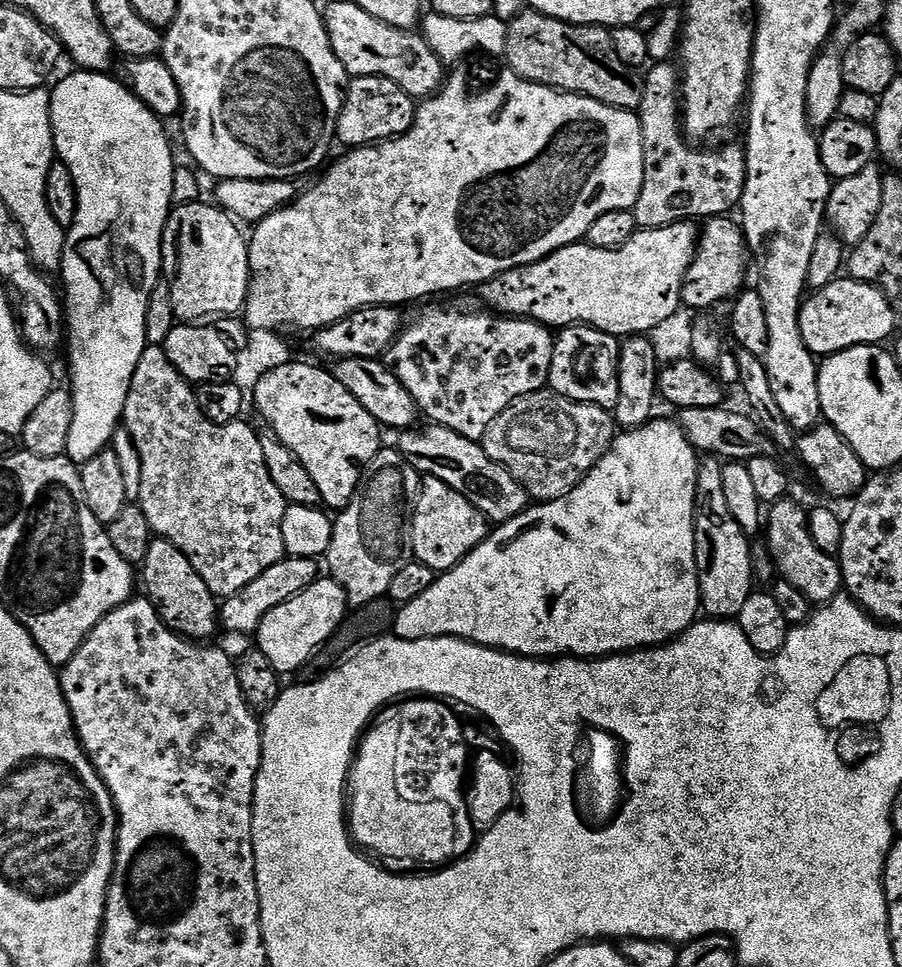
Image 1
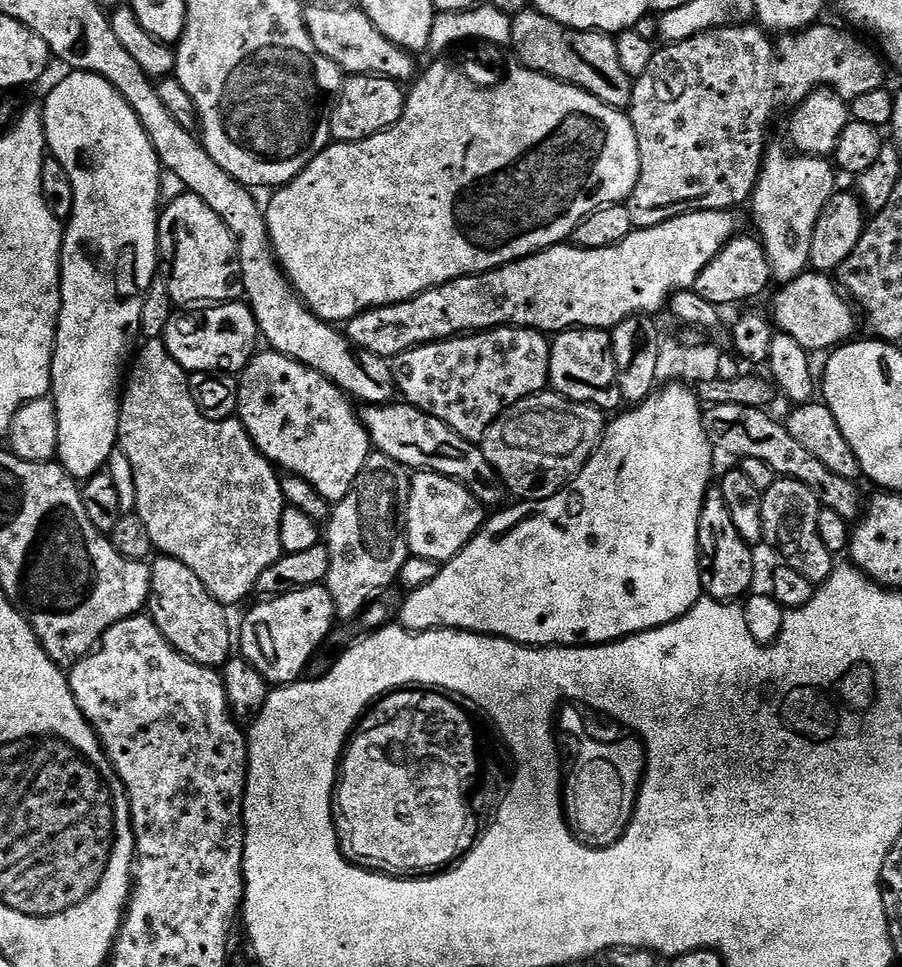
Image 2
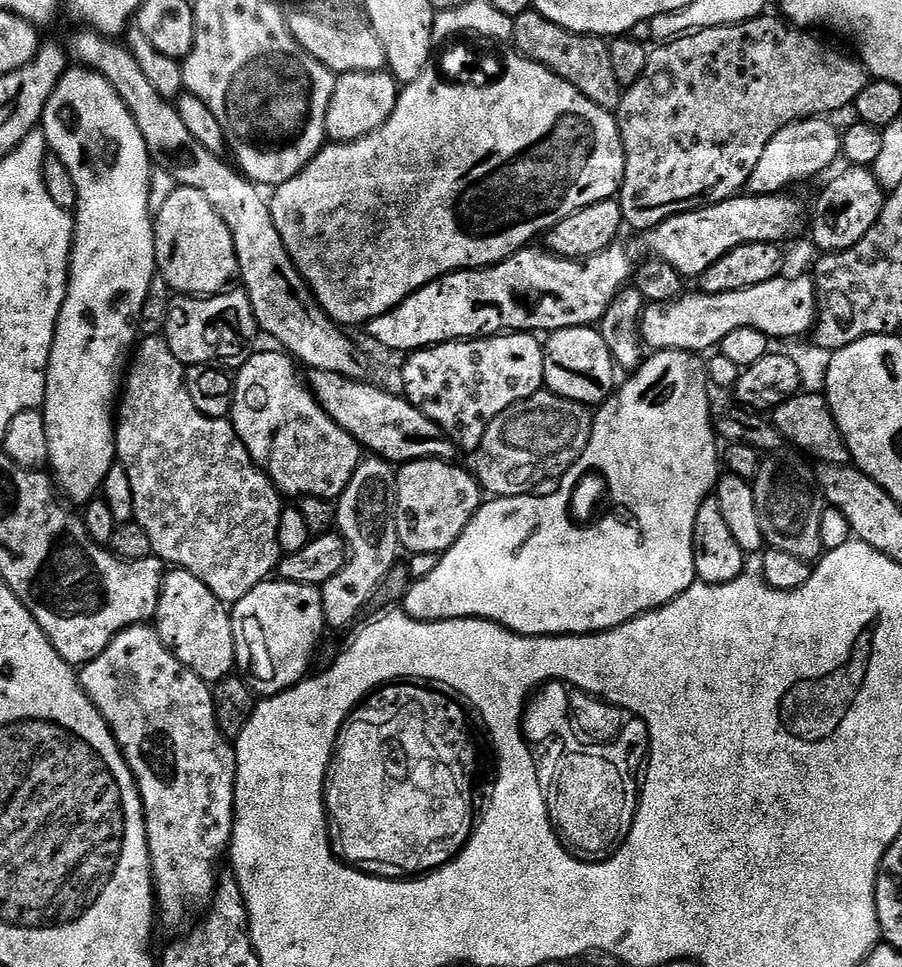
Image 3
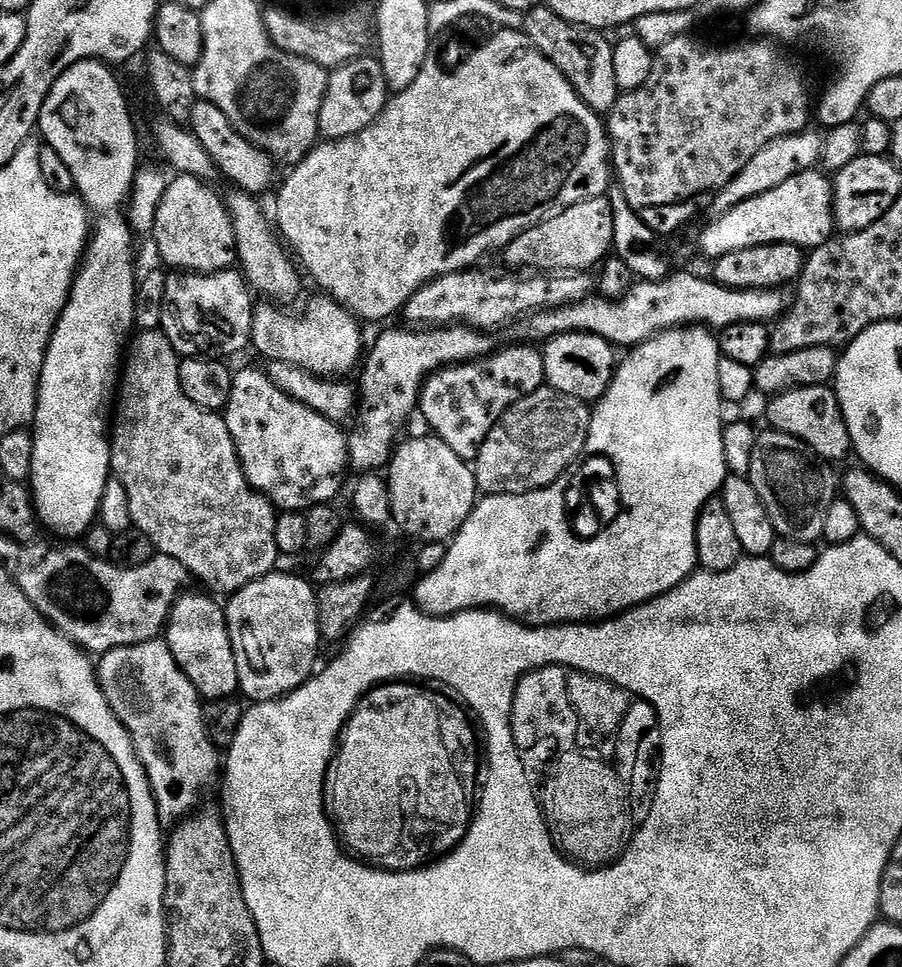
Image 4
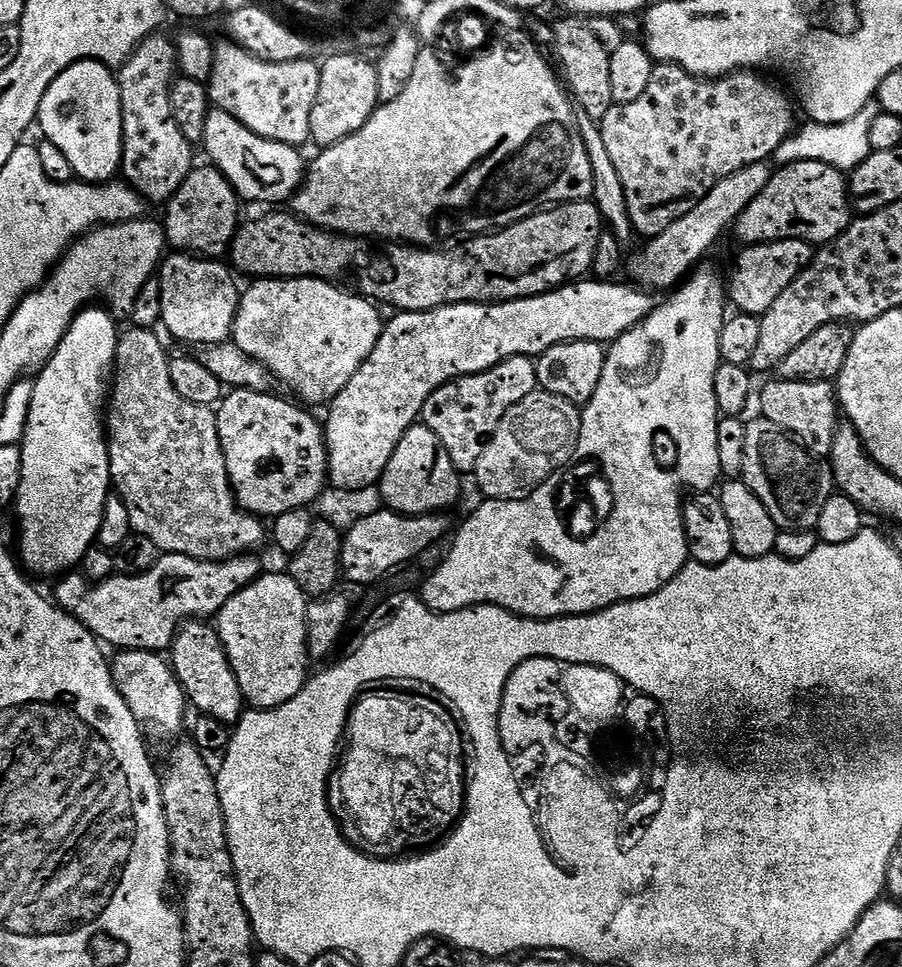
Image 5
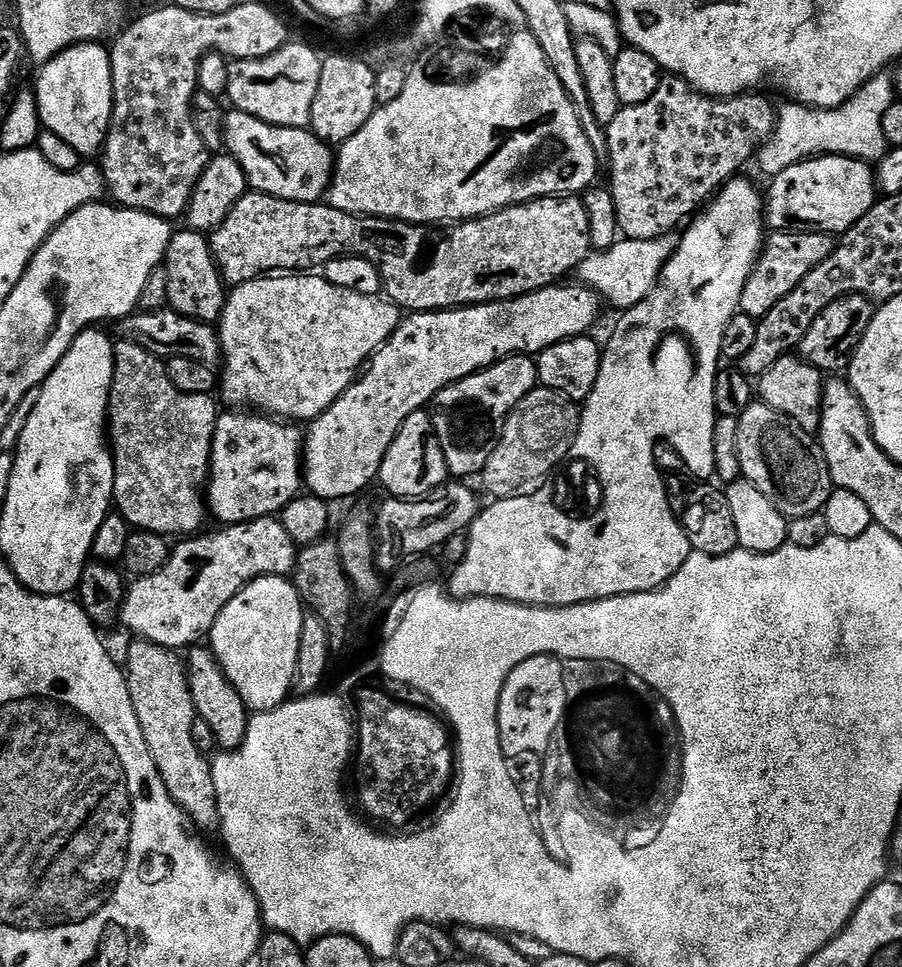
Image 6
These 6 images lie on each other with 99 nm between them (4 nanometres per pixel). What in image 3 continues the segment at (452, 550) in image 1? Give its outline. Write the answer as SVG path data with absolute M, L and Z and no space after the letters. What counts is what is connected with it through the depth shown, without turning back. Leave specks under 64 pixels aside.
M409 460L399 465L396 473L398 486L398 538L401 549L408 554L449 552L462 538L466 526L474 518L482 503L479 480L471 471L459 468L459 463L446 460Z

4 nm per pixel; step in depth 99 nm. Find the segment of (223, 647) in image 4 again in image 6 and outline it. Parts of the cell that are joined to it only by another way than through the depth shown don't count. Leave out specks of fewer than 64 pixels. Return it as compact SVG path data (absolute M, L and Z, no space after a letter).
M193 646L186 652L186 667L188 670L188 685L190 686L190 698L196 707L196 715L199 723L204 724L212 731L212 736L224 750L235 750L242 746L246 738L246 730L250 713L242 702L238 690L226 678L226 674L220 669L220 663L208 646Z

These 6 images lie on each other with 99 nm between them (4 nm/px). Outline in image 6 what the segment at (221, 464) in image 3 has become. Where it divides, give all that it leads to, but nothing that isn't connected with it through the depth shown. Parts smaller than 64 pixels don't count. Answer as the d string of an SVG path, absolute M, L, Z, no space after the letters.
M120 340L115 345L115 349L114 378L112 379L110 394L108 395L108 418L106 421L106 435L110 441L112 461L114 462L114 490L112 491L112 499L115 511L124 517L125 522L129 526L141 532L153 532L165 538L173 538L172 536L180 536L176 538L195 537L203 529L200 527L204 524L204 516L206 520L206 512L202 507L201 501L199 504L196 500L188 499L199 488L201 491L202 485L205 483L206 477L210 472L212 439L214 438L214 426L216 425L218 407L216 408L215 402L212 401L213 397L209 394L182 394L182 390L178 390L178 386L174 386L174 382L170 382L167 363L161 357L154 355L150 350L146 350L129 340Z

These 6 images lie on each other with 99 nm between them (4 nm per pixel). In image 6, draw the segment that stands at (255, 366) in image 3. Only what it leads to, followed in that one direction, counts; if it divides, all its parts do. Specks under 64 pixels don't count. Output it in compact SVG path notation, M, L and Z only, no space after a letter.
M224 410L217 415L216 425L214 426L214 438L212 439L212 462L210 465L210 479L206 484L206 492L208 488L208 504L206 500L206 508L216 520L221 520L221 525L229 524L245 524L251 520L261 520L267 516L275 517L283 512L284 507L291 502L294 497L301 495L302 492L302 432L300 432L295 423L281 422L279 419L263 414L257 414L252 410Z

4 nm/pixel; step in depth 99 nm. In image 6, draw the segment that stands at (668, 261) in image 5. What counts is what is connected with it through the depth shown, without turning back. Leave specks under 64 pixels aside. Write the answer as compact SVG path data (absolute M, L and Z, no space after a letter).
M672 234L661 236L658 240L617 239L614 246L604 252L593 251L580 263L579 283L591 288L605 305L613 304L619 310L633 308L641 304L660 283L664 263L676 253L677 243L677 237Z

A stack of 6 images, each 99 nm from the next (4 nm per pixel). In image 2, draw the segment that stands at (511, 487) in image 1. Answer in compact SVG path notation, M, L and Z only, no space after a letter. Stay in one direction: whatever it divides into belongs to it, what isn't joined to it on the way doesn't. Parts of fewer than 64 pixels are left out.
M407 402L391 404L369 404L359 409L358 415L375 451L394 458L394 462L404 465L409 470L437 472L454 478L466 487L485 506L500 506L505 503L506 489L500 475L486 462L483 447L479 443L462 438L446 422L438 422L430 414L418 410Z

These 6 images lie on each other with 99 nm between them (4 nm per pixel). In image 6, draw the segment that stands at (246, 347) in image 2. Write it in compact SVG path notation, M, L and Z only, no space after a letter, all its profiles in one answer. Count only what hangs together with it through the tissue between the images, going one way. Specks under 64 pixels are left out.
M173 231L162 265L166 274L168 308L191 320L201 320L203 324L215 325L224 312L224 278L220 275L220 269L216 267L216 259L212 257L209 237L202 232L183 231Z

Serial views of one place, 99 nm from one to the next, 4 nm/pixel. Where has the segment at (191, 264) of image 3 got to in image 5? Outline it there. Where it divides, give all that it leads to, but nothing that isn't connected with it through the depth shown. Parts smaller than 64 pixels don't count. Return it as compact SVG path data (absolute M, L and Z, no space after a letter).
M215 166L193 167L192 173L172 199L167 201L162 227L167 243L173 249L205 258L220 258L231 249L232 240L242 223L242 201L234 186Z

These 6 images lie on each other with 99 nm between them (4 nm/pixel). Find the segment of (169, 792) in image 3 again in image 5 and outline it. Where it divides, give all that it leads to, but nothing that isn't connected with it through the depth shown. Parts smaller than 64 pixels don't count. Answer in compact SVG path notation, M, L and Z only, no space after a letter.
M137 648L120 650L115 655L110 660L112 681L126 706L130 706L136 721L156 736L179 737L180 727L183 729L186 724L186 697L184 688L172 672L171 663L161 653Z

